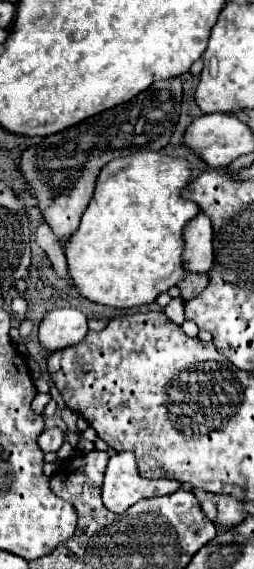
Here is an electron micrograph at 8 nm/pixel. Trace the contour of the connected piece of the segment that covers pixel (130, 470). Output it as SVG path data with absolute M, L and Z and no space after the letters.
M131 451L127 453L115 453L111 455L107 469L105 469L105 481L103 481L103 503L113 513L127 511L133 503L157 497L157 495L169 495L181 487L175 479L145 479L137 471L137 459Z

